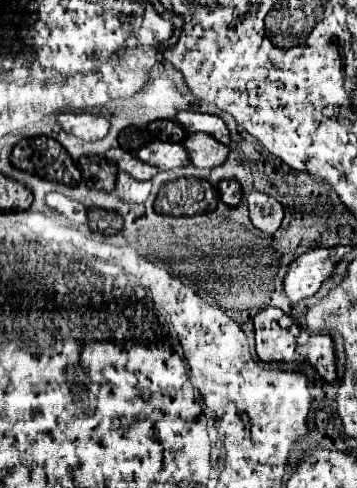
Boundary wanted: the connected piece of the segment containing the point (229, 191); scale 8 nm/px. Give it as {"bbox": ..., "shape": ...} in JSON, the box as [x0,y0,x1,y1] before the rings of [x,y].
{"bbox":[217,180,241,206],"shape":[[[221,180],[217,184],[217,194],[227,206],[237,206],[241,202],[241,186],[235,180]]]}

